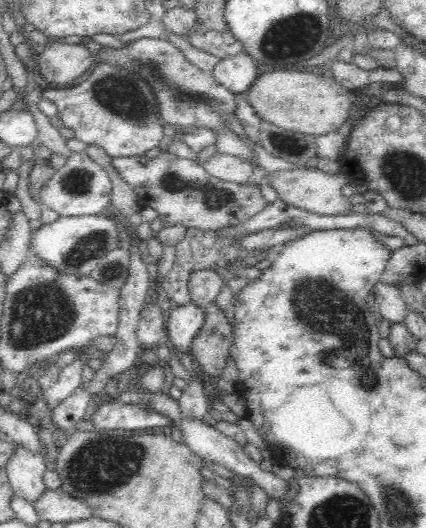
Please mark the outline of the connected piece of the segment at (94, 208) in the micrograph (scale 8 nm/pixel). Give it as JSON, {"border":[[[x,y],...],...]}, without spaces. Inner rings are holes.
{"border":[[[70,150],[66,154],[65,164],[52,174],[37,194],[38,201],[45,208],[57,212],[59,216],[74,217],[82,214],[95,214],[107,210],[111,203],[114,185],[105,167],[91,158],[86,150]]]}

